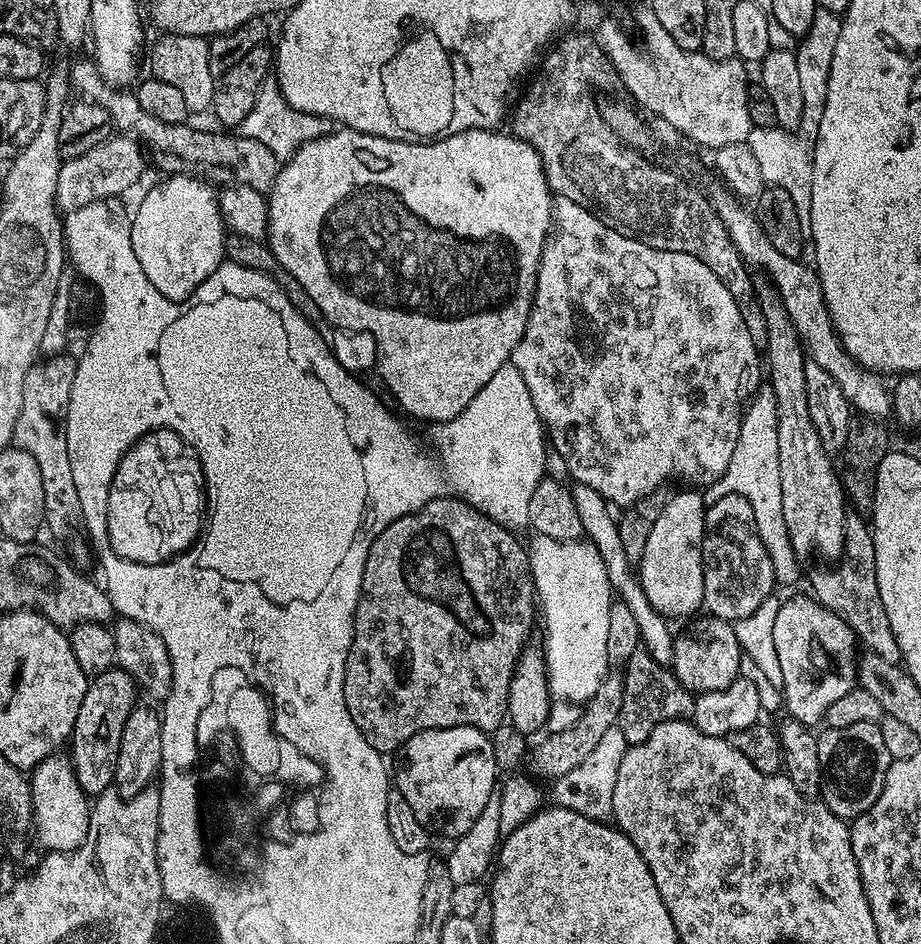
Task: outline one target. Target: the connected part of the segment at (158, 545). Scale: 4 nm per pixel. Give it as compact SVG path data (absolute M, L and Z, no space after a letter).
M154 428L145 436L135 440L125 452L124 457L118 462L114 478L108 487L108 543L111 551L123 560L133 560L139 564L163 564L165 560L173 559L182 552L187 552L196 543L202 531L202 517L206 512L206 489L204 487L204 471L200 460L196 457L196 451L190 447L177 432L171 432L168 428Z

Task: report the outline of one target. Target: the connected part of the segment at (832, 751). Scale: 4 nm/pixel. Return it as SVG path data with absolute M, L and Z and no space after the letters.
M858 722L855 726L825 727L819 733L818 762L820 763L820 790L823 803L845 822L861 816L882 794L886 770L892 765L892 755L886 750L879 723Z

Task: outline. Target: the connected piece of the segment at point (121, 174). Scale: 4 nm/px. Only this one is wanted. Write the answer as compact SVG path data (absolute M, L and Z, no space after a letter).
M113 134L102 141L94 150L78 154L78 158L64 160L58 170L58 190L56 207L67 214L78 210L78 206L87 206L89 202L120 198L131 184L140 180L146 164L146 152L141 141L127 134Z

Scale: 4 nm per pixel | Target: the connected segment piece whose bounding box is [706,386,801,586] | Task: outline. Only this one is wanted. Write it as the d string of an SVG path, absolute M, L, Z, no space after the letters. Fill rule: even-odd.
M764 386L747 401L744 417L740 419L740 433L738 442L734 446L734 456L730 458L730 466L726 466L722 478L707 485L706 496L709 501L714 501L726 494L738 494L746 498L746 502L750 502L750 506L756 511L760 535L764 537L764 545L776 571L776 583L783 586L783 584L792 584L799 578L801 561L790 546L790 538L786 534L786 522L782 519L779 465L776 399L771 387Z

